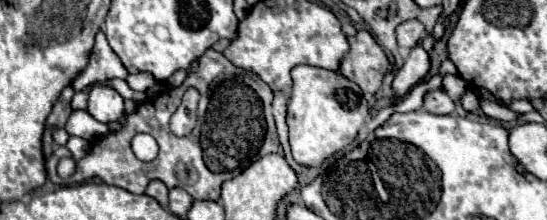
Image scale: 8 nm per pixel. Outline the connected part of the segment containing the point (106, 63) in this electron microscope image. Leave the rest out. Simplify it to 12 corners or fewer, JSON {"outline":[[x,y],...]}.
{"outline":[[104,33],[88,67],[74,79],[74,89],[86,89],[108,79],[126,79],[128,71],[110,49]]}

